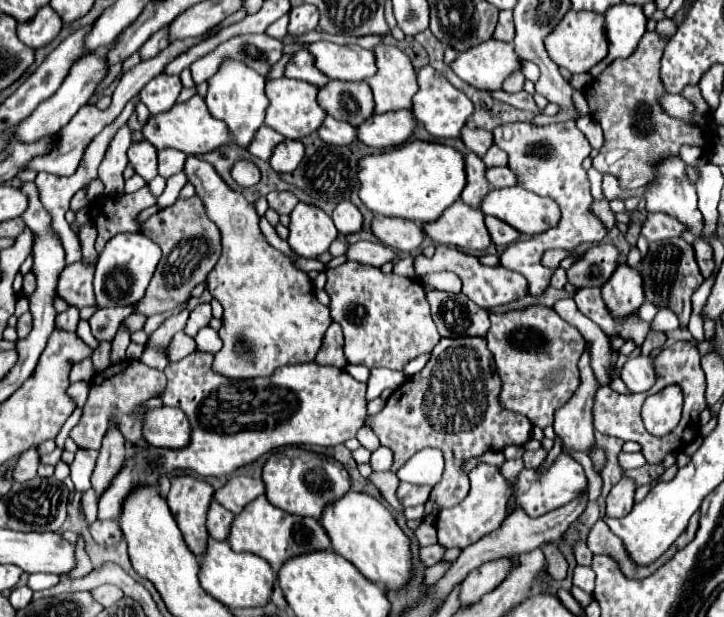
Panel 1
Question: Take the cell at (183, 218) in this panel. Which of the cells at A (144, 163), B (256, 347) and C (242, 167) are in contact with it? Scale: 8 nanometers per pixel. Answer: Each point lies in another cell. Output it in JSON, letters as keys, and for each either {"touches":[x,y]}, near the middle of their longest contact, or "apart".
{"A":"apart","B":{"touches":[219,231]},"C":"apart"}

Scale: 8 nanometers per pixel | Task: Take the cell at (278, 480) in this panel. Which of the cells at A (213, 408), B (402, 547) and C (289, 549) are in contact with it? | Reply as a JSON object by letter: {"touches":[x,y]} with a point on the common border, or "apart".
{"A":{"touches":[285,446]},"B":{"touches":[332,501]},"C":{"touches":[287,511]}}

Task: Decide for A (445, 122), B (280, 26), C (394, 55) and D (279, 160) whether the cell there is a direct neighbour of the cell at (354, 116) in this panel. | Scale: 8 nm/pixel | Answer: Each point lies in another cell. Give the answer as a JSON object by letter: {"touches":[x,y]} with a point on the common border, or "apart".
{"A":"apart","B":"apart","C":{"touches":[372,95]},"D":"apart"}

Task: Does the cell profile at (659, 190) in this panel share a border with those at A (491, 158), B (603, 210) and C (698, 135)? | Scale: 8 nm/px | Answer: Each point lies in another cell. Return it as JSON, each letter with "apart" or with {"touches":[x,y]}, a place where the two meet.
{"A":"apart","B":"apart","C":{"touches":[658,162]}}

